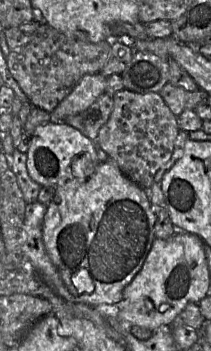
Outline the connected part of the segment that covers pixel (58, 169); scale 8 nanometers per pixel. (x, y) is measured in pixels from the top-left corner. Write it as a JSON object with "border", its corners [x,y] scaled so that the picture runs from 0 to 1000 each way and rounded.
{"border":[[[237,345],[185,356],[147,385],[128,442],[128,484],[194,530],[270,533],[341,504],[412,504],[464,464],[521,453],[512,442],[393,376],[313,350]]]}

